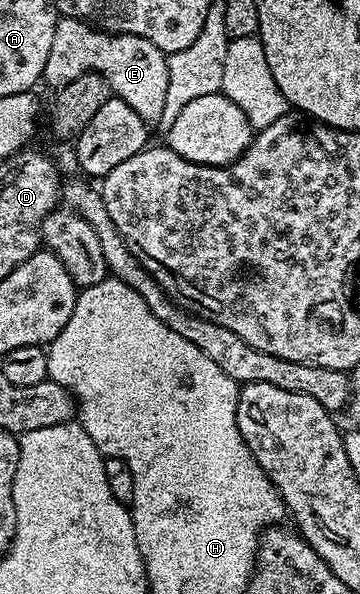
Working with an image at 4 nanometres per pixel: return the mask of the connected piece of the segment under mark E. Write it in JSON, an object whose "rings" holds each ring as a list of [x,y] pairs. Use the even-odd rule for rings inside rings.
{"rings":[[[60,17],[54,26],[52,48],[45,62],[44,83],[60,88],[89,72],[103,76],[108,89],[136,110],[148,125],[159,122],[168,94],[166,53],[147,38],[117,35],[97,29],[83,20]]]}

